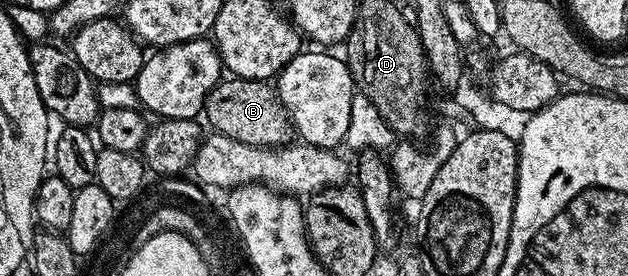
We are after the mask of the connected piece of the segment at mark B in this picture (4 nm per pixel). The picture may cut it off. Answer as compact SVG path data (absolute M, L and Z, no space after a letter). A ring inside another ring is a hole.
M235 76L222 79L205 100L203 117L207 125L209 120L208 128L212 132L245 144L282 147L289 145L295 137L293 120L269 81L244 81L242 77Z

